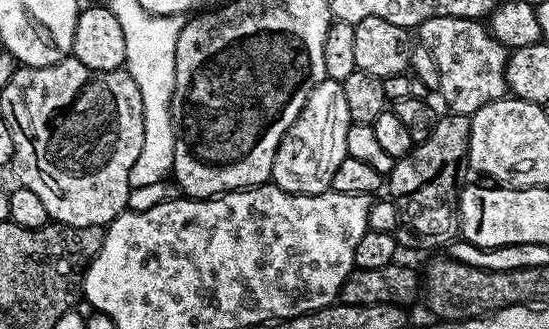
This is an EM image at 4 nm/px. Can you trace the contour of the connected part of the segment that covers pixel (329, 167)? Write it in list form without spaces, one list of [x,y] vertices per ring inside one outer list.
[[[324,79],[313,87],[301,115],[289,127],[273,159],[271,181],[286,193],[326,193],[331,189],[333,174],[347,157],[345,135],[352,124],[349,106],[345,104],[342,81]]]

